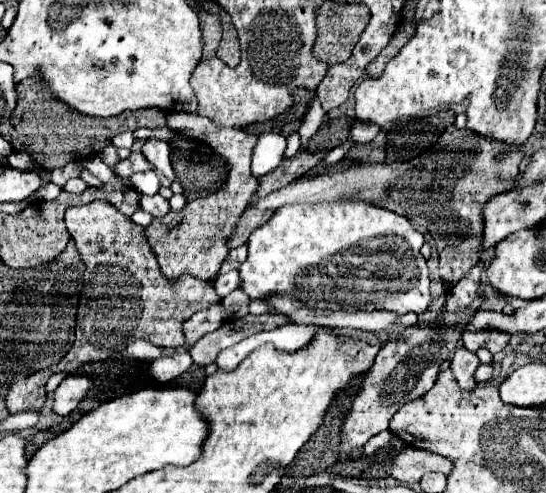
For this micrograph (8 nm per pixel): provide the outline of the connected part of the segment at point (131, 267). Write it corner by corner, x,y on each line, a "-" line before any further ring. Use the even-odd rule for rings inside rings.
93,201
89,205
69,207
65,225
87,269
77,313
75,343
59,363
51,365
51,373
77,371
85,363
109,359
135,339
147,339
157,347
177,349
185,343
183,321
201,307
219,301
219,295
207,281
189,275
177,281
165,279
147,237
143,237
143,227
133,223
131,217
123,215
111,203

